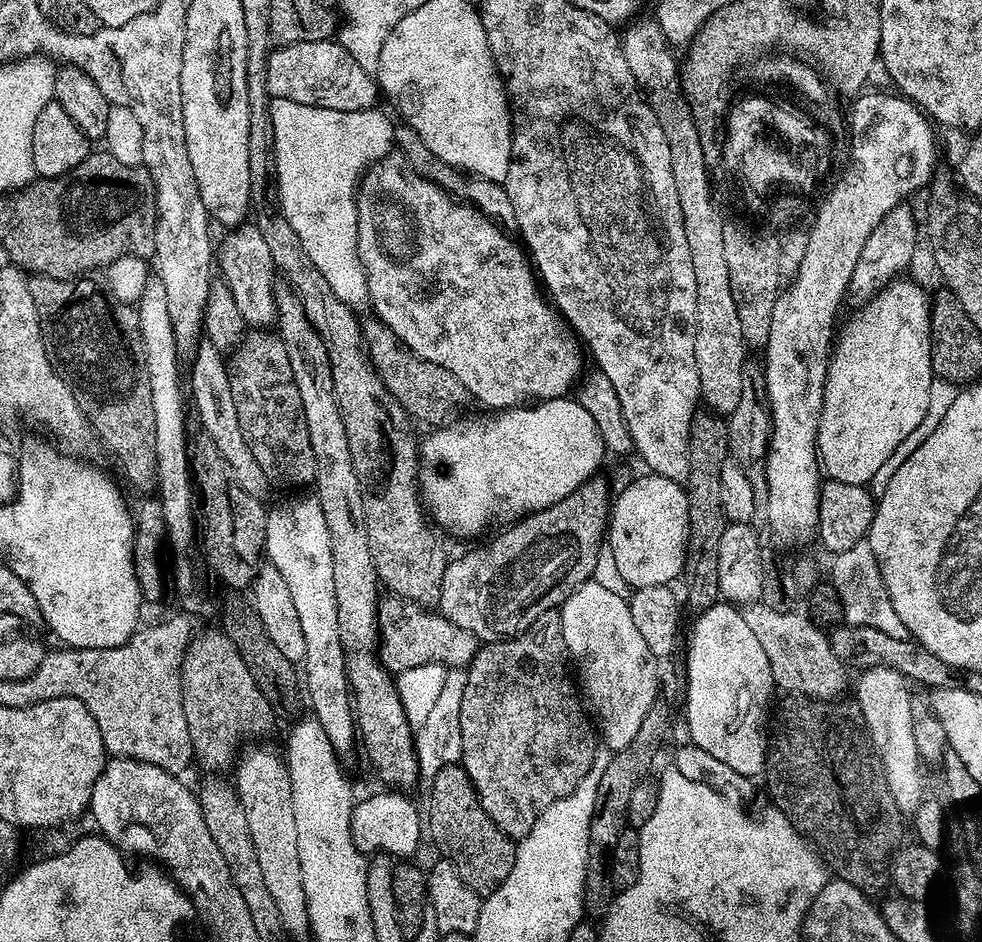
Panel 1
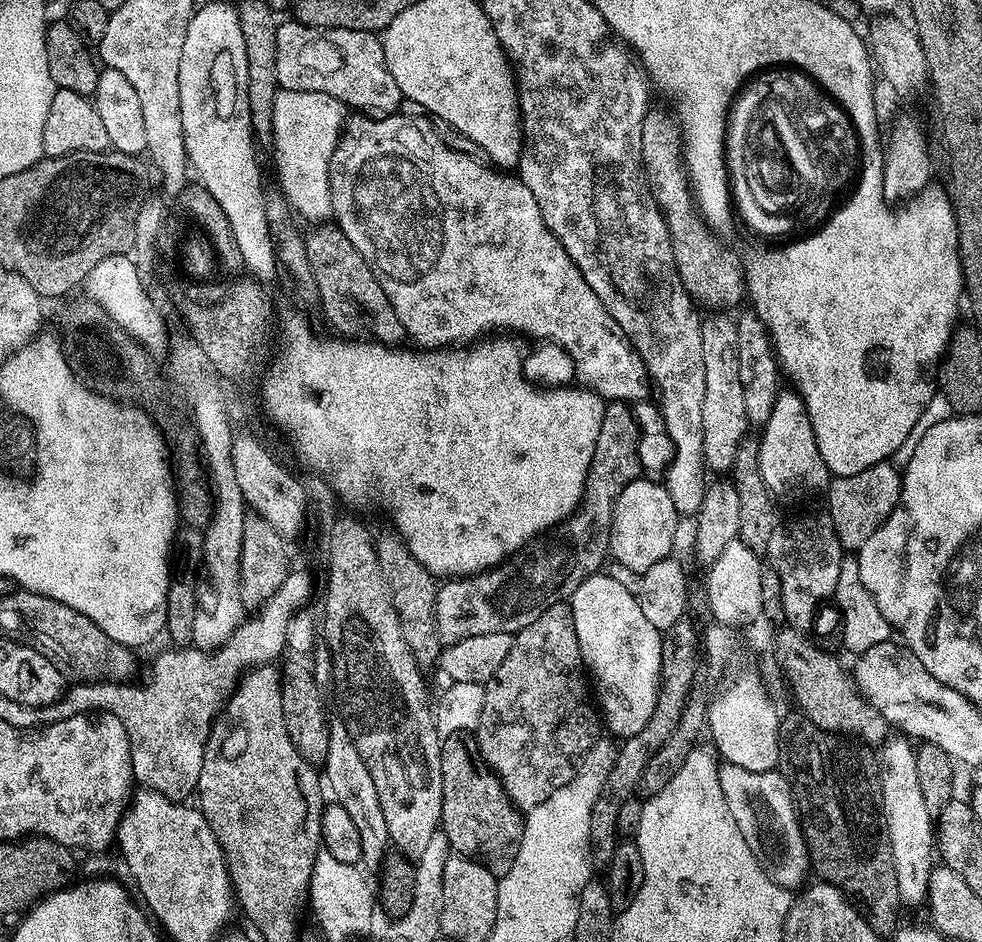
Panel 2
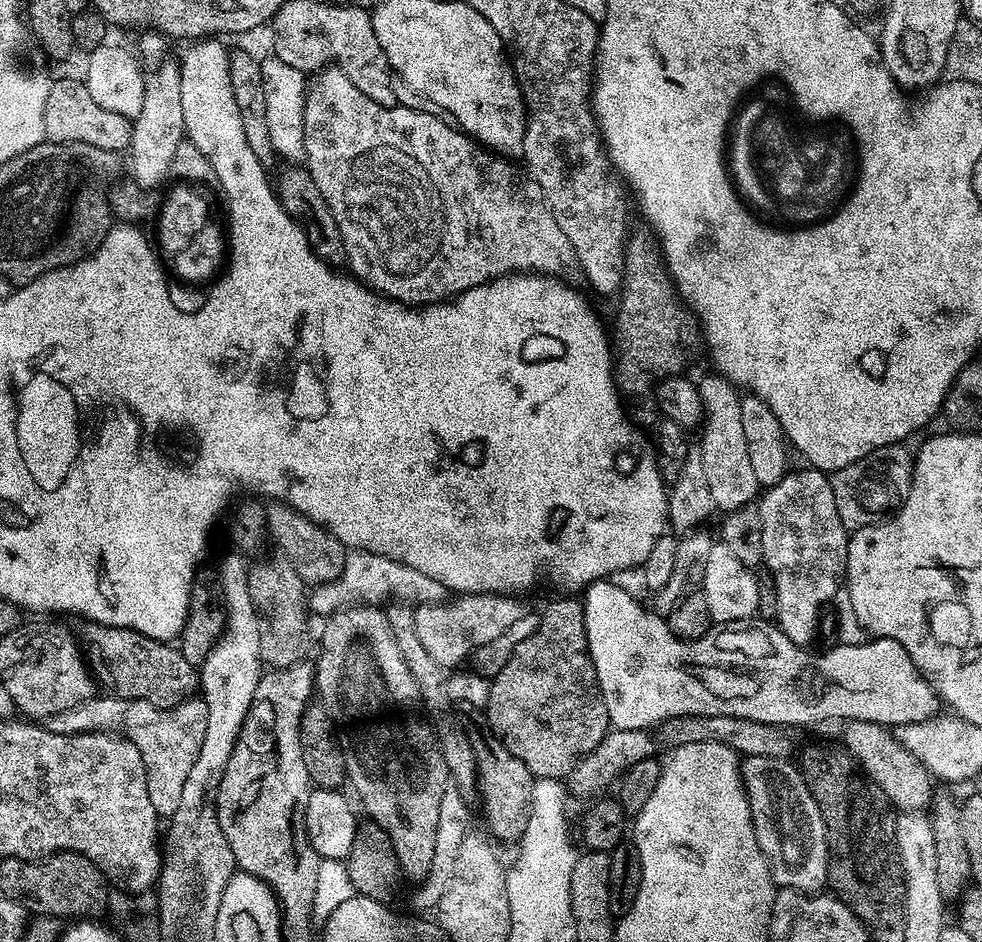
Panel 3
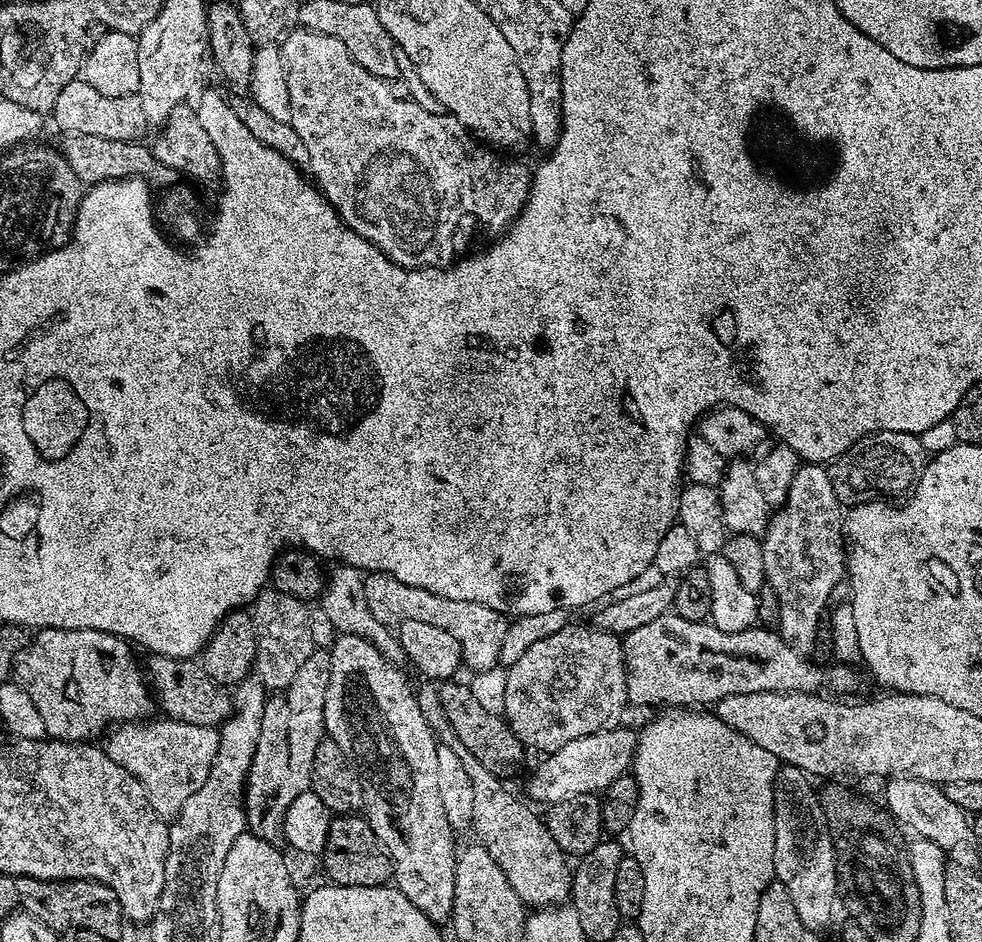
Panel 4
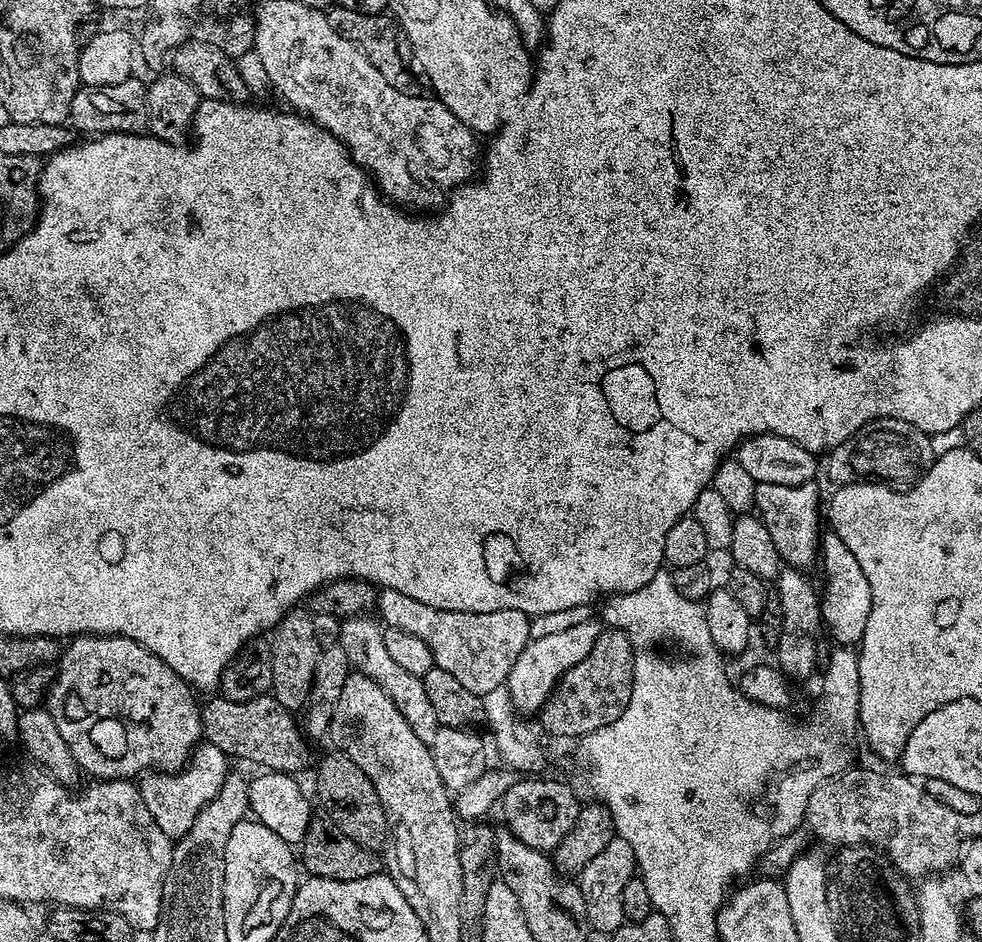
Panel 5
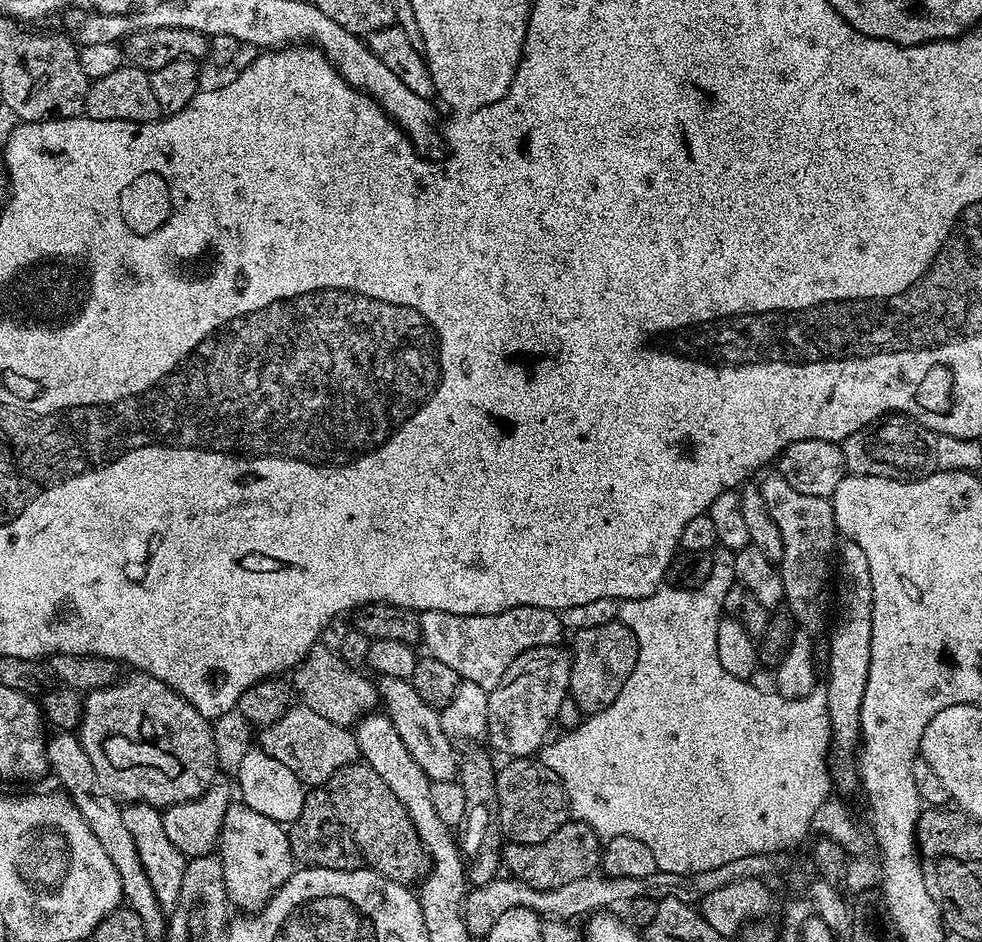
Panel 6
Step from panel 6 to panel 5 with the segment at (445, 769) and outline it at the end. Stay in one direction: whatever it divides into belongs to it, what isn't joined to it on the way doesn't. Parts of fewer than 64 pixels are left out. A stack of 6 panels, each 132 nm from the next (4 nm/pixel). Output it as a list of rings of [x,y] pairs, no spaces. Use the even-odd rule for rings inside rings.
[[[368,614],[347,617],[341,623],[344,625],[340,628],[338,643],[342,646],[342,650],[346,650],[349,665],[355,671],[378,682],[378,686],[382,686],[382,690],[386,690],[386,694],[390,694],[394,706],[398,706],[398,710],[402,710],[402,718],[406,718],[406,722],[410,722],[410,730],[414,730],[414,734],[418,734],[418,738],[422,738],[424,744],[431,746],[434,736],[438,734],[442,725],[438,722],[438,714],[434,714],[434,706],[426,694],[423,679],[409,674],[403,666],[398,666],[398,662],[394,662],[394,657],[386,650],[381,621],[376,618],[371,620],[372,618]]]

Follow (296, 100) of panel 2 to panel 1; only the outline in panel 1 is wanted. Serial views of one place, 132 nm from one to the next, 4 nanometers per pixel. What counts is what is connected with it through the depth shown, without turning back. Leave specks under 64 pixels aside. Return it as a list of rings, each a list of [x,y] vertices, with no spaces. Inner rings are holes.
[[[278,98],[269,103],[270,122],[274,134],[272,153],[276,163],[276,198],[281,214],[290,222],[291,229],[302,242],[306,258],[314,262],[322,278],[330,282],[330,290],[338,294],[344,304],[357,306],[367,305],[368,279],[362,262],[356,253],[358,246],[358,206],[356,190],[369,167],[377,160],[384,159],[393,149],[397,125],[392,124],[393,117],[376,108],[367,108],[365,112],[347,112],[330,110],[318,106],[306,106]]]

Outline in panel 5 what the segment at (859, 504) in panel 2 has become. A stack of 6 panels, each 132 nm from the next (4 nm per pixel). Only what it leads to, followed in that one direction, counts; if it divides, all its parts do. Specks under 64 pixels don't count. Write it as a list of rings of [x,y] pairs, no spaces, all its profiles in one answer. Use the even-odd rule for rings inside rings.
[[[882,416],[879,420],[871,420],[866,426],[859,428],[853,436],[846,438],[846,442],[827,453],[828,476],[836,486],[861,482],[889,486],[907,485],[919,480],[930,470],[934,459],[932,440],[929,433],[910,426],[910,422]]]

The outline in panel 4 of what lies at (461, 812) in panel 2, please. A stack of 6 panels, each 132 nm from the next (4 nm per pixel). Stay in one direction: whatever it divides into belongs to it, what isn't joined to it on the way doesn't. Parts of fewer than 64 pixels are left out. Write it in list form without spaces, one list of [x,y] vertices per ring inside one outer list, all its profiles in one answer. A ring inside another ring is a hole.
[[[453,678],[439,685],[442,710],[454,734],[466,746],[466,750],[470,750],[470,754],[474,754],[474,758],[478,758],[478,762],[482,762],[482,766],[490,770],[490,774],[509,778],[519,770],[520,763],[524,760],[524,743],[512,733],[503,715],[490,714],[490,710],[486,710],[478,703],[478,698],[474,698],[471,687],[467,683],[459,684],[458,681],[459,679]]]

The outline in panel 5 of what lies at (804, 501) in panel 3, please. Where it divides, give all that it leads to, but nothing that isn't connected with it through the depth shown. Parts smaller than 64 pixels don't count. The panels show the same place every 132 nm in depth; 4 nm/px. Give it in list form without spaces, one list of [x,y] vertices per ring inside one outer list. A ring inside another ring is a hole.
[[[785,567],[774,581],[774,591],[782,602],[782,634],[774,641],[776,660],[785,677],[804,680],[816,668],[816,635],[822,632],[821,593],[807,580],[803,571]]]

